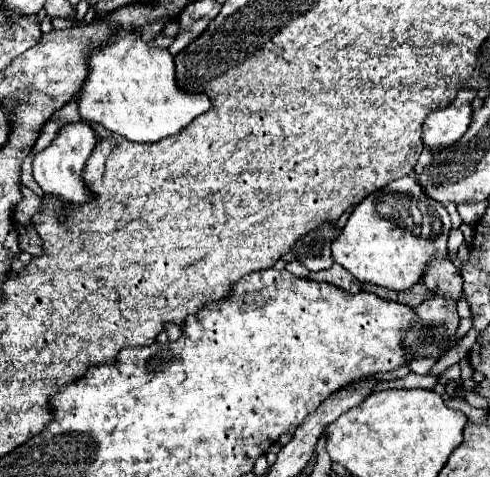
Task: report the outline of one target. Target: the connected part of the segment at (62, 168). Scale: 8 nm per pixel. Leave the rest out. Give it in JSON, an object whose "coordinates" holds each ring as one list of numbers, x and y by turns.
{"coordinates":[[80,121,80,123,74,123,74,125,66,125,66,129,62,129,58,133,54,143,48,145,44,151,36,153,36,157,34,157,32,175,34,175,36,183,40,185,40,189,46,195,58,197,62,201,62,205,68,205,68,203,84,205,84,203,92,201,94,193,86,185,86,181,82,177,82,171,84,171,84,165,86,165,88,157,92,155,94,145,96,145,96,137,94,137,94,131,88,123]]}

